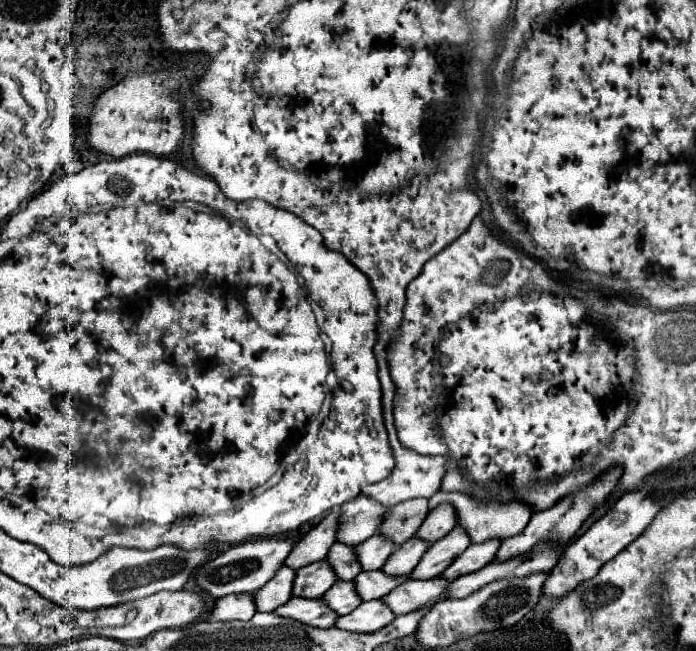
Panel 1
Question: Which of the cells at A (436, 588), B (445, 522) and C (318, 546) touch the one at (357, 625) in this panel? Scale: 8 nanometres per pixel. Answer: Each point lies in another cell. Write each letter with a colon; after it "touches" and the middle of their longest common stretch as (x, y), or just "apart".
A: touches (388, 607)
B: apart
C: apart

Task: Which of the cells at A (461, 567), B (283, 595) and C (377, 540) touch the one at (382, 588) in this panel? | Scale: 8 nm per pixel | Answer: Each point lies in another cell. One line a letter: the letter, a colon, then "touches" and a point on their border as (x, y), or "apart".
A: apart
B: apart
C: touches (370, 570)

